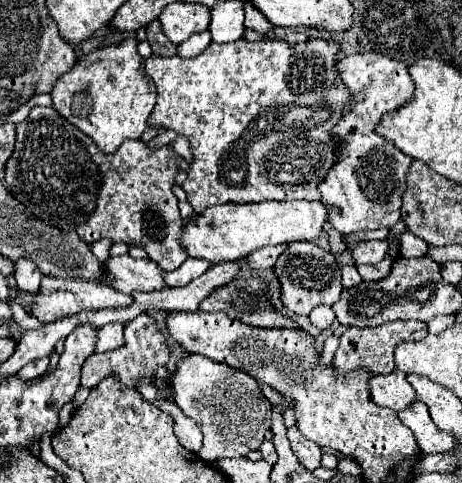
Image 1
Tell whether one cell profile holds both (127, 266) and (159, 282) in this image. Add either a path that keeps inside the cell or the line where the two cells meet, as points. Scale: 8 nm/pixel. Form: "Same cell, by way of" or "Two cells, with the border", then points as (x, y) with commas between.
Same cell, by way of (152, 275)

